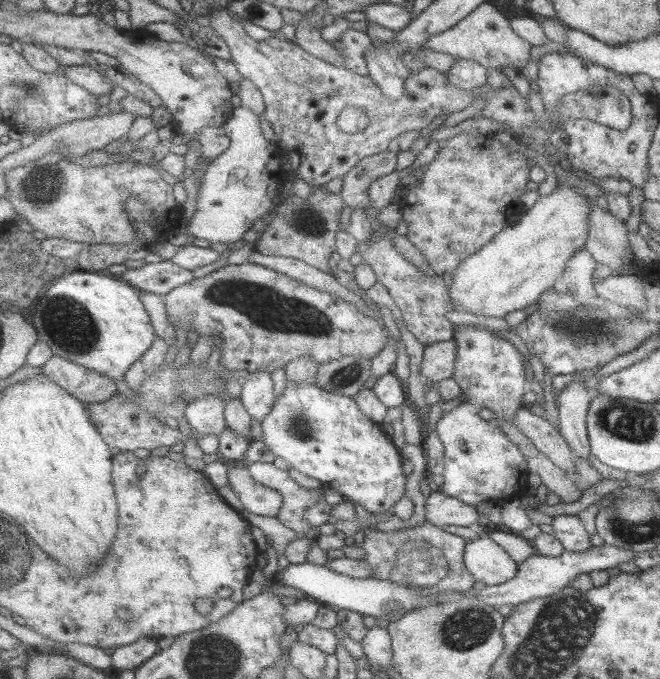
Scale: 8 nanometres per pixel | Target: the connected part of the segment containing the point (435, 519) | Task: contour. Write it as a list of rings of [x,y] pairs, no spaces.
[[[433,492],[426,500],[426,518],[438,526],[456,525],[476,528],[481,519],[478,506],[466,504],[459,498]]]

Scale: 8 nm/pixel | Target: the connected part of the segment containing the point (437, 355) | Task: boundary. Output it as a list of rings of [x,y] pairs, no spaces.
[[[456,340],[426,346],[425,360],[421,366],[423,379],[438,384],[453,378],[458,366],[458,352],[460,347]]]

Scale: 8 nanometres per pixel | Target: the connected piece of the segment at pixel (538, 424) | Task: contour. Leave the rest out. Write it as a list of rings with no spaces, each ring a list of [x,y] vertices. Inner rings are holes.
[[[522,408],[512,419],[522,432],[542,451],[552,462],[565,473],[575,467],[575,454],[565,438],[556,427],[552,427],[545,417],[532,414],[531,410]]]

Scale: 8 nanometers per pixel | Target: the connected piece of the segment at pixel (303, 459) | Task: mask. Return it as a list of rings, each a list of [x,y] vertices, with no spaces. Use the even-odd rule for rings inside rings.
[[[288,383],[274,411],[263,423],[265,444],[292,468],[316,478],[368,512],[394,510],[406,497],[405,458],[383,426],[364,413],[356,397],[326,391],[316,383]]]

